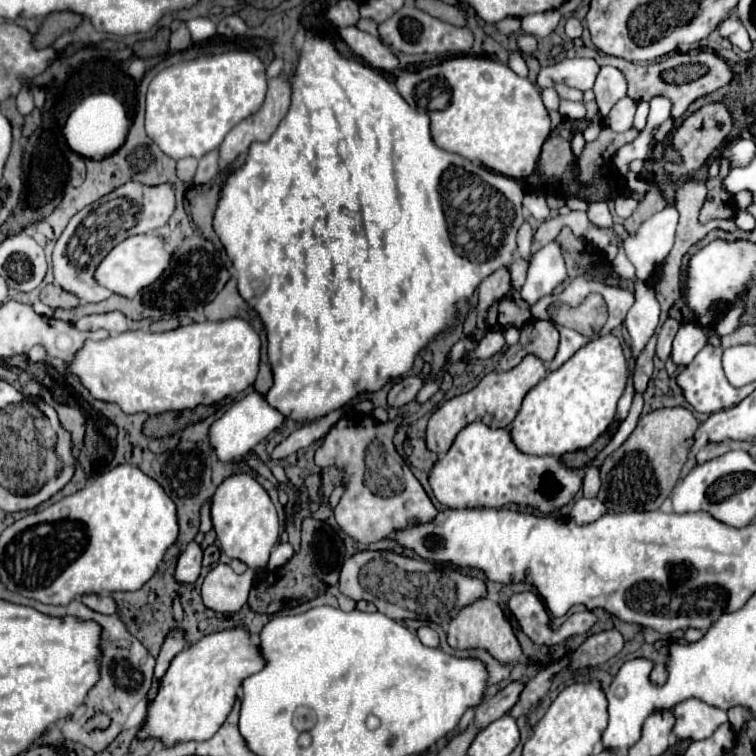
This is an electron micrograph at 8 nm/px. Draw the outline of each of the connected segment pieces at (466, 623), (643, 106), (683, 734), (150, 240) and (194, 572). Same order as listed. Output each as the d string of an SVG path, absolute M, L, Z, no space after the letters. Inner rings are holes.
M480 599L478 603L462 609L460 615L450 621L448 645L454 649L462 649L462 651L464 649L486 649L502 665L514 665L520 661L520 655L522 655L522 649L512 633L510 623L504 621L502 609L490 599Z
M642 101L642 103L638 103L638 111L634 117L634 129L644 129L646 121L648 121L648 103Z
M686 699L678 703L674 709L674 727L672 733L676 735L678 741L682 739L692 739L692 741L702 741L708 739L722 723L728 721L726 711L716 709L708 703L702 703L698 699Z
M134 235L124 239L96 267L94 273L96 283L122 297L134 297L140 289L154 283L154 279L158 279L158 275L162 275L162 271L168 267L170 253L166 253L162 245L164 245L162 239L156 235Z
M190 543L186 551L178 557L174 579L178 583L194 583L200 577L200 567L202 567L202 549L200 545Z

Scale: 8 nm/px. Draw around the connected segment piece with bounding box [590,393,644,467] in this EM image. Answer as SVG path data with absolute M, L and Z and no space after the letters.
M636 393L636 397L634 397L634 403L632 403L632 409L630 409L630 413L628 413L628 417L626 417L626 421L622 421L622 425L618 427L618 431L616 431L616 435L612 437L612 441L606 445L606 449L604 451L600 451L598 453L598 457L590 463L590 465L594 465L594 467L602 467L602 463L604 463L604 459L610 455L610 453L614 453L628 437L630 437L630 433L636 429L636 423L638 423L638 419L640 419L640 413L642 413L642 395L640 393Z

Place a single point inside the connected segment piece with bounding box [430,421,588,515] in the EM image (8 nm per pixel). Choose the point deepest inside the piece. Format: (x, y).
(483, 468)

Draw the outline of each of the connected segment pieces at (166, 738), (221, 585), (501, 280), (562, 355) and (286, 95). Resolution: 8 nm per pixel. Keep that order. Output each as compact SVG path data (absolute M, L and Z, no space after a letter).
M244 627L202 637L170 661L166 675L160 679L156 697L148 701L146 721L136 737L140 741L158 739L166 747L210 739L232 711L240 683L262 667L264 659Z
M218 563L202 583L204 605L218 613L236 613L248 601L248 593L254 585L258 573L264 573L266 567L246 569L246 573L236 575L230 565Z
M502 269L502 271L496 271L494 275L486 277L480 287L478 287L478 305L476 305L476 327L486 331L488 325L486 325L486 313L488 309L498 301L502 299L510 289L510 271L508 269Z
M558 327L558 331L560 331L560 347L556 357L548 365L548 371L556 371L558 367L562 367L562 363L566 363L582 345L586 345L586 337L582 337L578 331L566 327Z
M284 73L278 79L268 81L268 93L262 109L248 119L240 121L222 141L218 153L220 153L220 163L230 165L236 161L240 153L246 153L252 143L256 141L266 141L270 135L276 131L278 123L286 115L290 107L290 85L288 85L288 75Z

